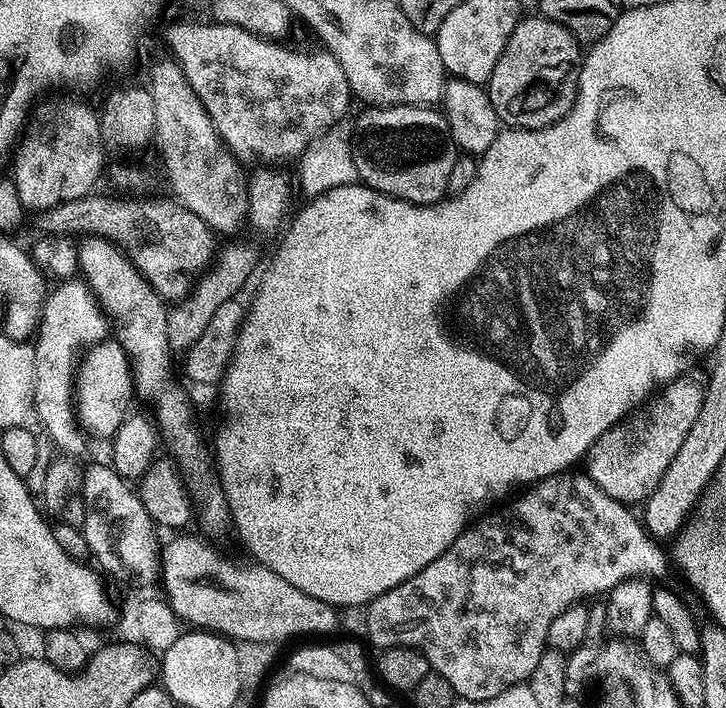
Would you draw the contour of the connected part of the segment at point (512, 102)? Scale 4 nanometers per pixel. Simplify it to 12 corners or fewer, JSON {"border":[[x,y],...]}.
{"border":[[545,16],[514,26],[486,85],[497,121],[547,128],[582,45]]}

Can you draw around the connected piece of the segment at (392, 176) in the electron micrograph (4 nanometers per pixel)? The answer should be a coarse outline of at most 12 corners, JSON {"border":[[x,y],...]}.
{"border":[[435,107],[364,110],[357,177],[411,204],[448,196],[458,157]]}

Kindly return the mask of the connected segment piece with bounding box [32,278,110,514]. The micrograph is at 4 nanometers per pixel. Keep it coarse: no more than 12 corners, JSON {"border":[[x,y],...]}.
{"border":[[87,281],[45,297],[32,344],[36,418],[60,452],[40,498],[61,513],[83,487],[81,356],[110,334]]}

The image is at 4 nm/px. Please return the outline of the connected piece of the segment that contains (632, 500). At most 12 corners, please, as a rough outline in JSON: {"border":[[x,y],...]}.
{"border":[[681,378],[606,430],[586,475],[647,500],[702,410]]}

